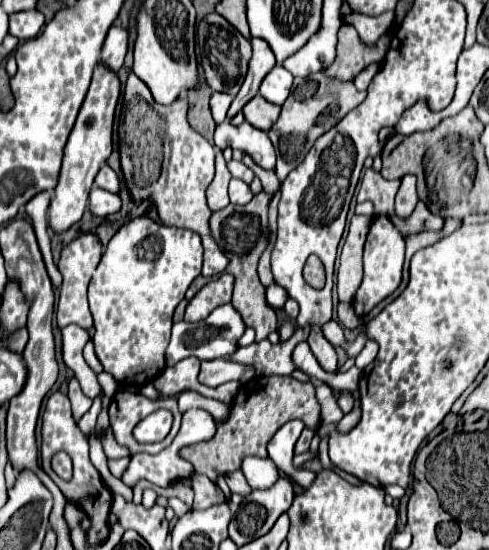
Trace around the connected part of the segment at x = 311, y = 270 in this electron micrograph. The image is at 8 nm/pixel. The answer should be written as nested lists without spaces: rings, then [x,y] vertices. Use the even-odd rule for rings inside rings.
[[[311,255],[311,257],[307,259],[307,263],[305,263],[305,267],[303,267],[303,277],[305,277],[305,281],[307,281],[313,289],[323,287],[323,283],[325,283],[325,271],[323,271],[323,263],[321,263],[315,255]]]

